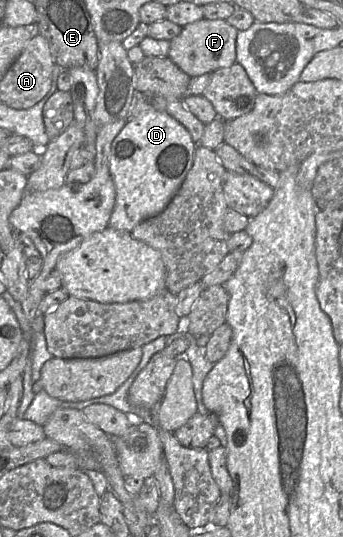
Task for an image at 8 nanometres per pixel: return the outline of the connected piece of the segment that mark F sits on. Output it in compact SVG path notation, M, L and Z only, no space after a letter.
M203 18L185 25L181 32L169 41L168 57L190 78L212 73L236 62L237 33L238 30L226 20Z

